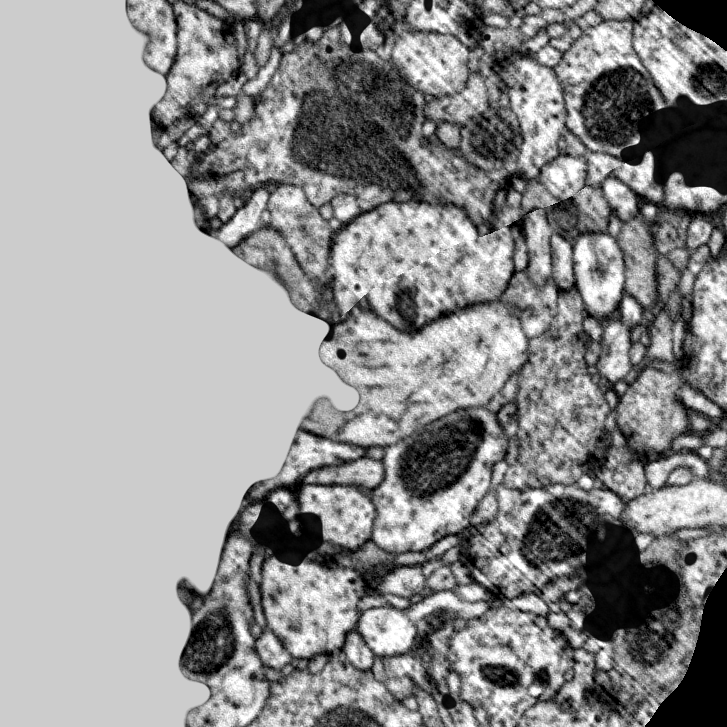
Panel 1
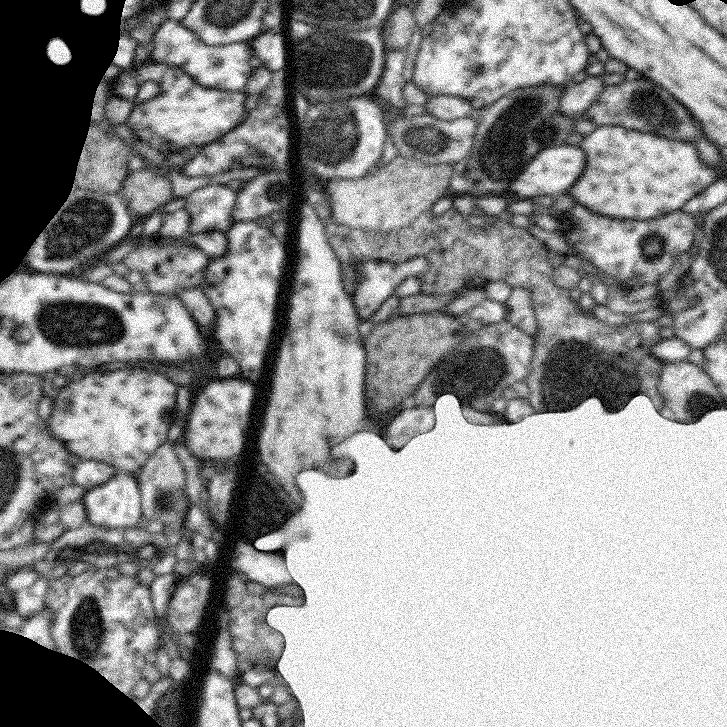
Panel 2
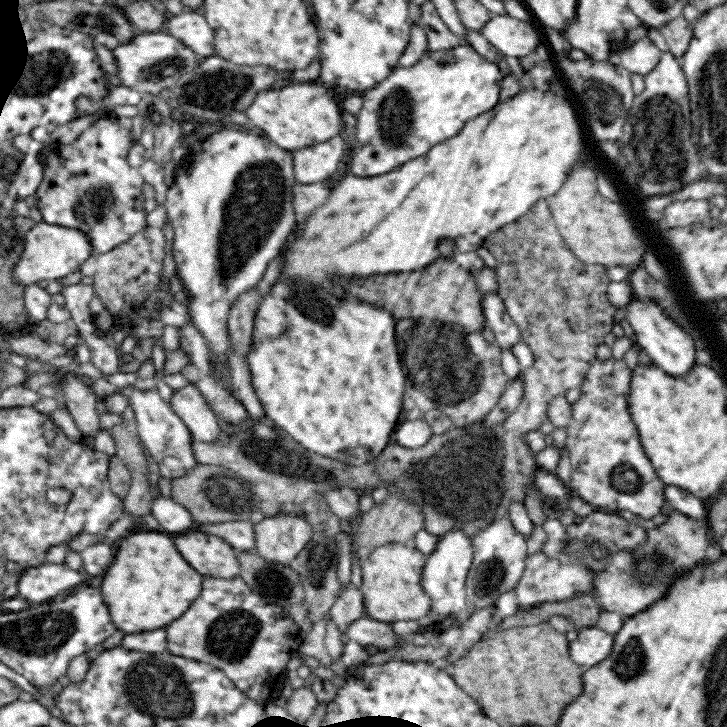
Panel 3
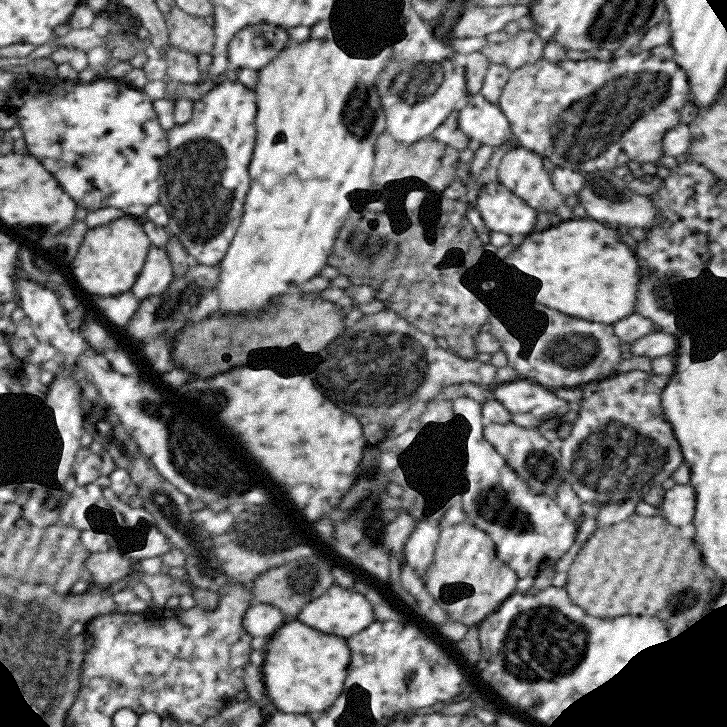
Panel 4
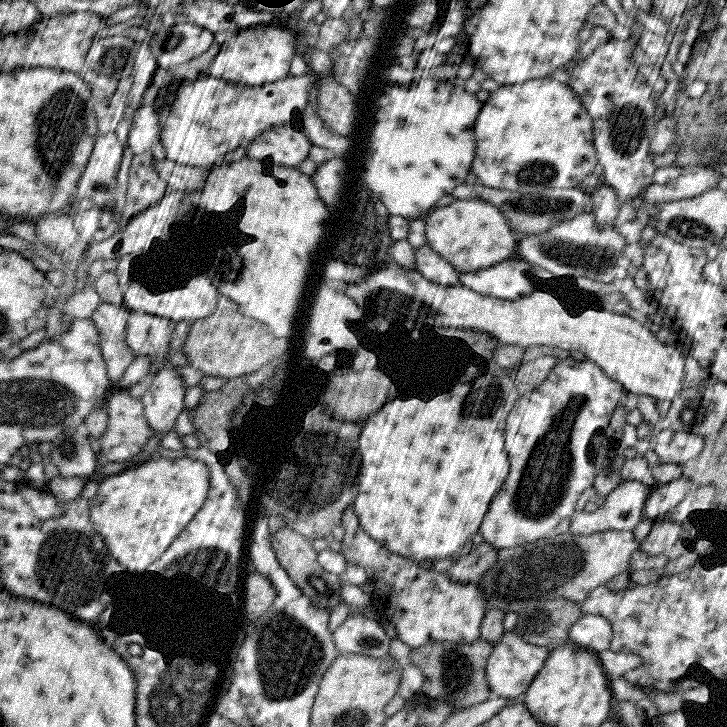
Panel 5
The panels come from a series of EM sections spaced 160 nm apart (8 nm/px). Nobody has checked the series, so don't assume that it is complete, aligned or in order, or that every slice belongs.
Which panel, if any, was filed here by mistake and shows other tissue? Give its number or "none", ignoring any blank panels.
none

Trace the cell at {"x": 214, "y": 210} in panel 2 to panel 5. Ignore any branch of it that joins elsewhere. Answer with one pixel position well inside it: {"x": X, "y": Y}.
{"x": 286, "y": 145}

